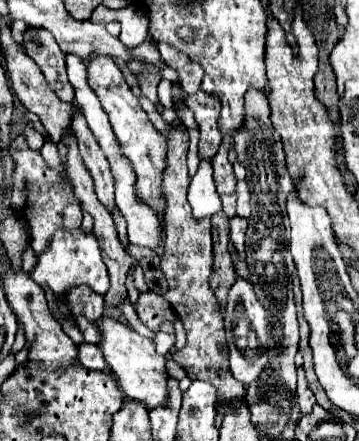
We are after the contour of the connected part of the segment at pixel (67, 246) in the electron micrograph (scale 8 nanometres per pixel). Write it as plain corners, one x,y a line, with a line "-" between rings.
76,227
76,231
60,229
60,231
56,231
56,235
52,235
52,243
48,245
48,251
40,253
40,257
36,257
36,259
38,261
36,261
34,269
30,271
32,279
40,287
50,287
50,291
56,297
58,309
70,321
74,321
74,317
68,313
68,305
64,299
68,289
86,285
100,295
104,295
108,291
108,269
104,267
104,261
100,257
100,247
98,247
96,235
92,235
92,231
84,231
82,227

